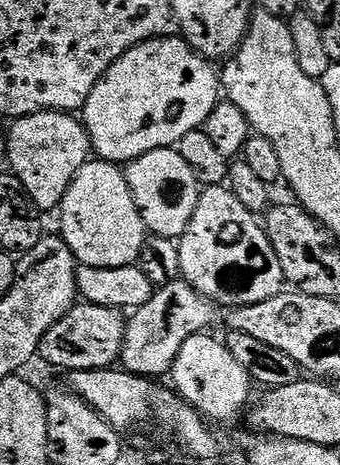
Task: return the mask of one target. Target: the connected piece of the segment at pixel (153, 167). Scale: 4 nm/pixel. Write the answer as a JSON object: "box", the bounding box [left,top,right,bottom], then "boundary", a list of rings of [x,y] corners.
{"box":[125,149,201,239],"boundary":[[[178,149],[145,152],[145,156],[137,156],[137,160],[126,163],[125,173],[144,227],[150,233],[152,230],[156,239],[180,239],[189,228],[189,220],[193,220],[201,184],[193,168],[189,168],[189,164],[185,164],[185,160],[179,155]]]}

